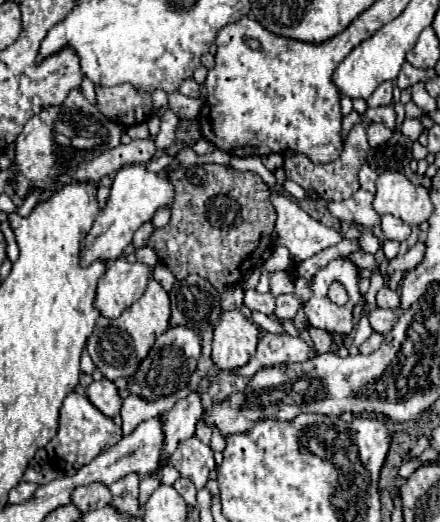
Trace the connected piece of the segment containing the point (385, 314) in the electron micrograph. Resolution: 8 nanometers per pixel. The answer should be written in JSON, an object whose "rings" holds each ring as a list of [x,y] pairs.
{"rings":[[[376,308],[374,312],[368,314],[370,318],[370,326],[380,332],[380,334],[388,334],[394,326],[394,320],[396,320],[396,314],[394,310],[382,310],[382,308]]]}

